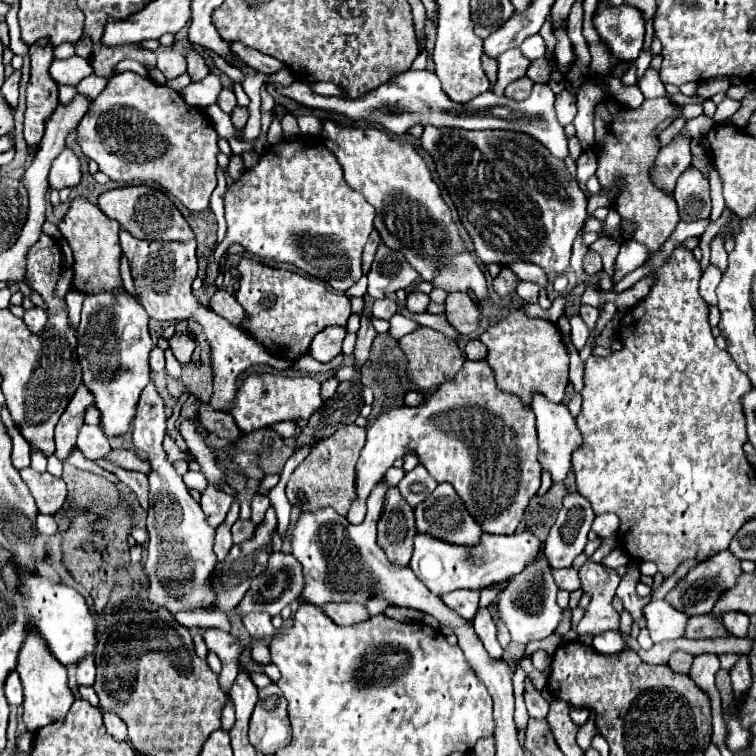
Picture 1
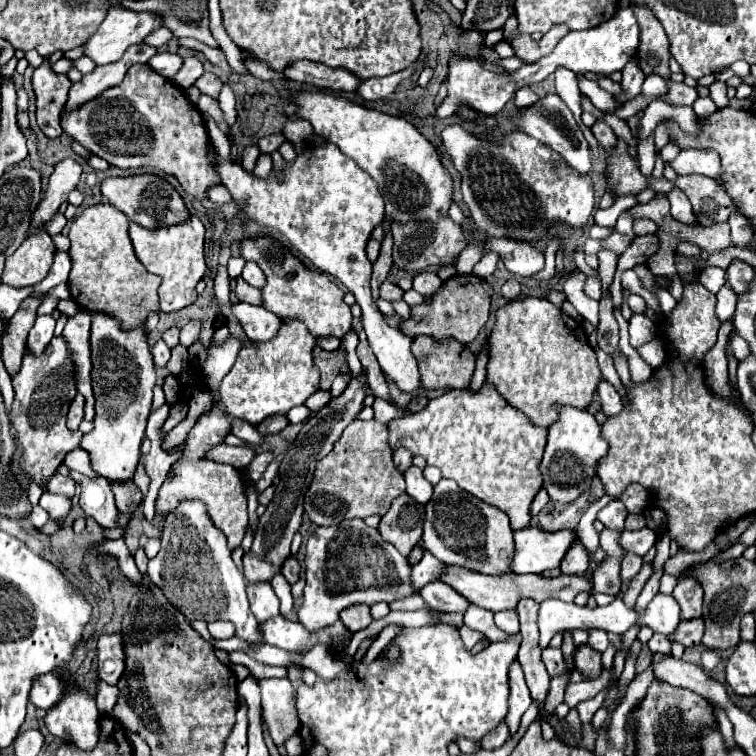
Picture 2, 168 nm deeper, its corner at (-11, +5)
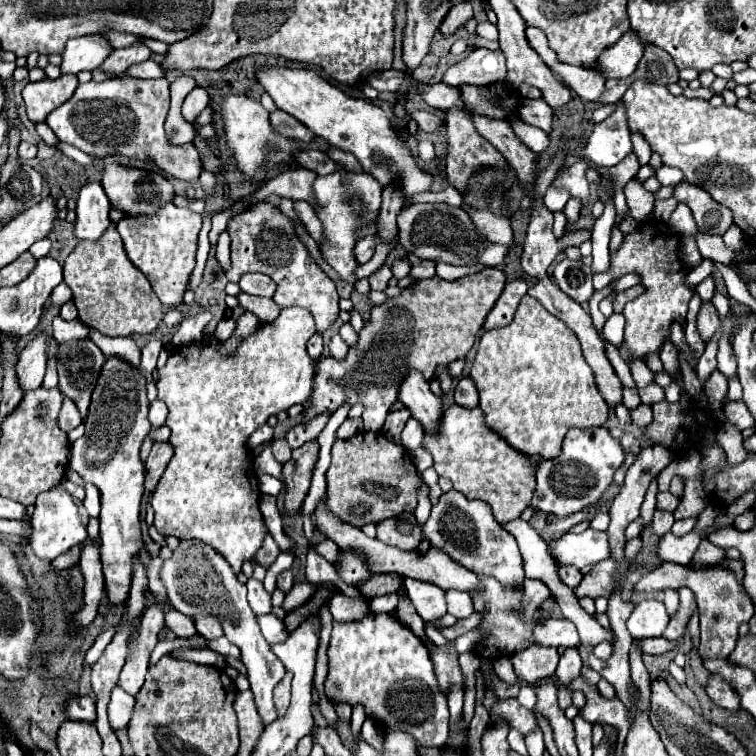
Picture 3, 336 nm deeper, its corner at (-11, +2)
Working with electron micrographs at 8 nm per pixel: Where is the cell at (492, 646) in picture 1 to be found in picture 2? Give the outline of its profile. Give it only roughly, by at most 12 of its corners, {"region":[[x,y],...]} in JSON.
{"region":[[521,664],[509,666],[509,712],[505,722],[513,736],[531,704]]}

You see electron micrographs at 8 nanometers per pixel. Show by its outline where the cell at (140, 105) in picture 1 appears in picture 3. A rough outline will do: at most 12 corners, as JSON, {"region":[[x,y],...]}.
{"region":[[167,79],[81,83],[47,115],[93,157],[201,173],[193,143],[167,143]]}

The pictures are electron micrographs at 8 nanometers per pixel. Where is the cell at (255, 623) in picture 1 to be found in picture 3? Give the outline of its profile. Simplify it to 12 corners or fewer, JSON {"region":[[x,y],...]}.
{"region":[[257,579],[247,581],[255,615],[271,613],[271,595]]}

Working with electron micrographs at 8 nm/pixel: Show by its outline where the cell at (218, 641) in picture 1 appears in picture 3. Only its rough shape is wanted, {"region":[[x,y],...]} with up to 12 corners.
{"region":[[193,617],[195,629],[205,639],[223,637],[217,617]]}

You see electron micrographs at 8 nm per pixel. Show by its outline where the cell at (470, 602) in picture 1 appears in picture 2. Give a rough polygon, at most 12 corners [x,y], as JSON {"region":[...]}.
{"region":[[445,582],[419,592],[429,608],[465,614],[467,598]]}

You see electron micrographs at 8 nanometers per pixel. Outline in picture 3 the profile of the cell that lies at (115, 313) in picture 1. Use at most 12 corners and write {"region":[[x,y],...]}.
{"region":[[109,357],[69,469],[101,493],[105,595],[129,599],[143,547],[139,369]]}

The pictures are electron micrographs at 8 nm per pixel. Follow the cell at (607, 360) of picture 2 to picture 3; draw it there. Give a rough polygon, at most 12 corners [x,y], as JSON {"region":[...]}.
{"region":[[639,405],[631,411],[633,423],[647,427],[653,421],[651,407]]}

